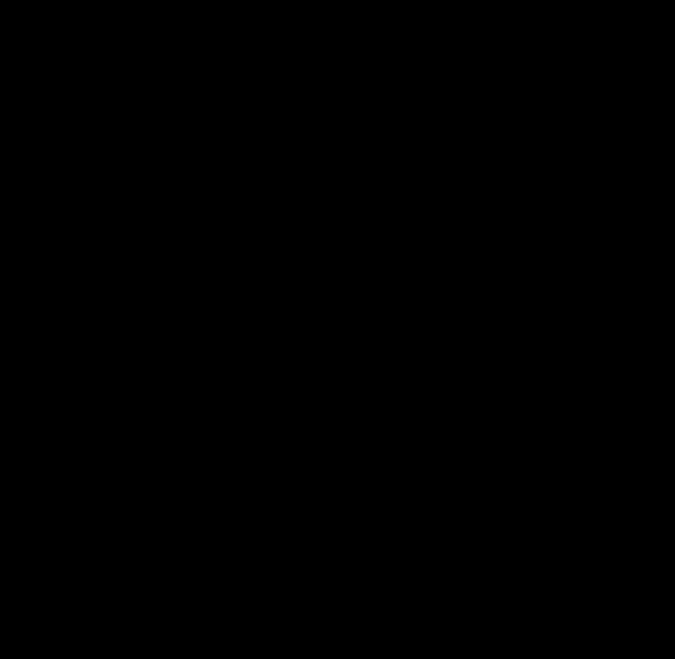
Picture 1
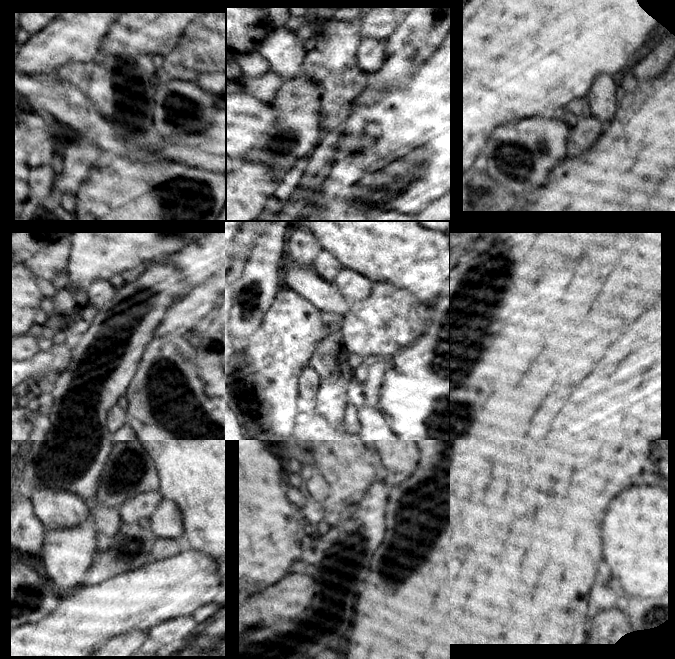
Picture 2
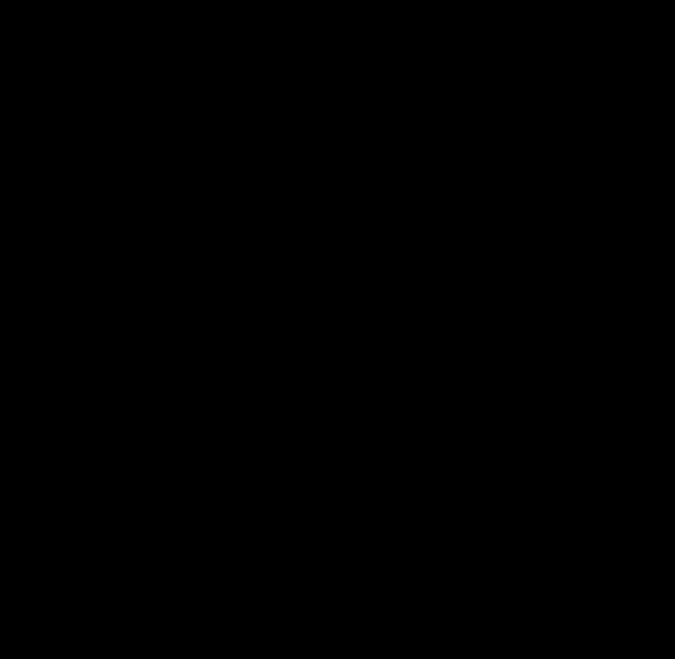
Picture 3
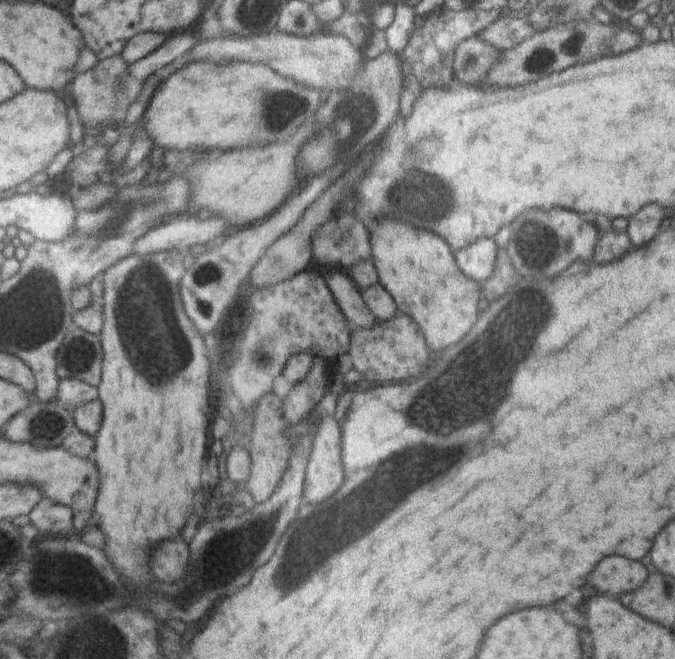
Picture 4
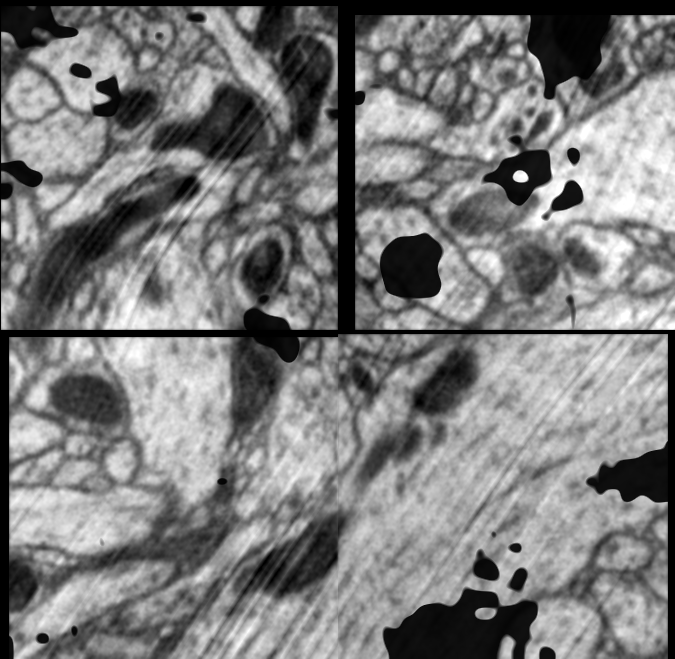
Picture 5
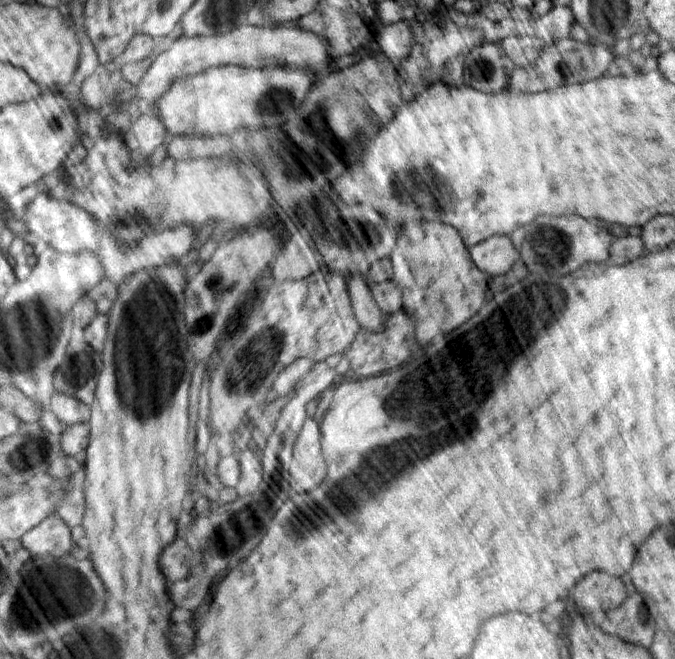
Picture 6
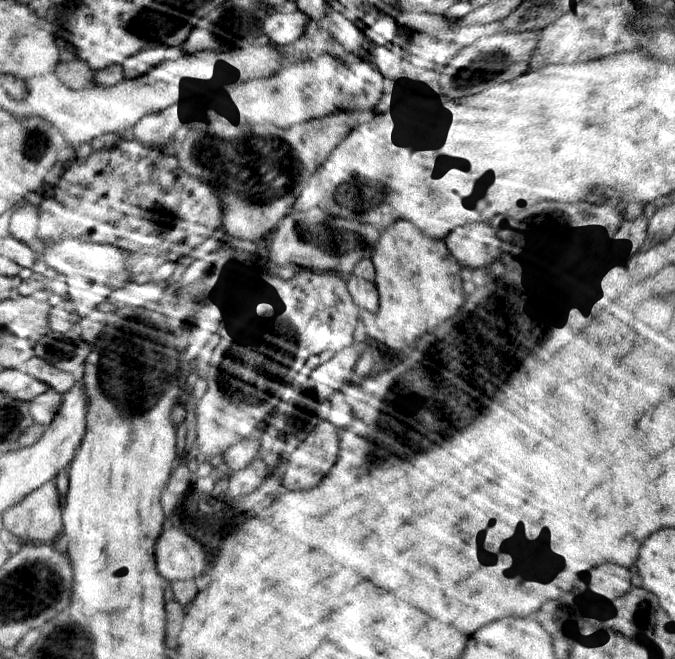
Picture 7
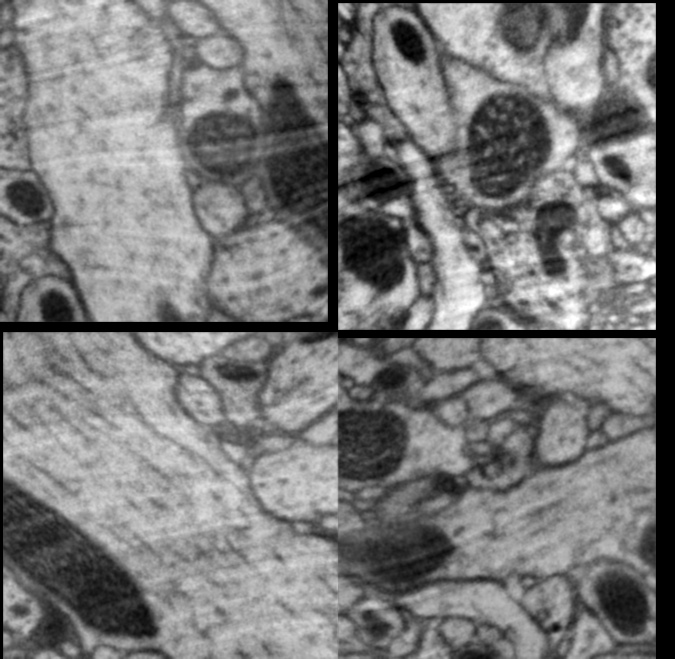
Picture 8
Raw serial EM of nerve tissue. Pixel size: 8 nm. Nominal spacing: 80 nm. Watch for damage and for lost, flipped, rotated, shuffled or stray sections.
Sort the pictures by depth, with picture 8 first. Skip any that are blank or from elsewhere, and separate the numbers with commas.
8, 7, 6, 4, 2, 5

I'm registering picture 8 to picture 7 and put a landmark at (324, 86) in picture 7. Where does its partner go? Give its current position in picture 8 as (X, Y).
(411, 74)

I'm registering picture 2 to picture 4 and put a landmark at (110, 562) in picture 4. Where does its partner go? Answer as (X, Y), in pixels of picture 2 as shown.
(257, 625)

